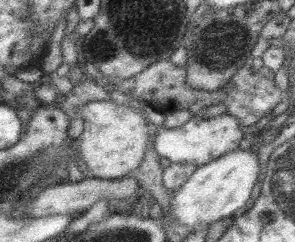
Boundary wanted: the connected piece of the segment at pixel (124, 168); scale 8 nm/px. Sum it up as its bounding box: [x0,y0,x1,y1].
[78,100,148,180]

